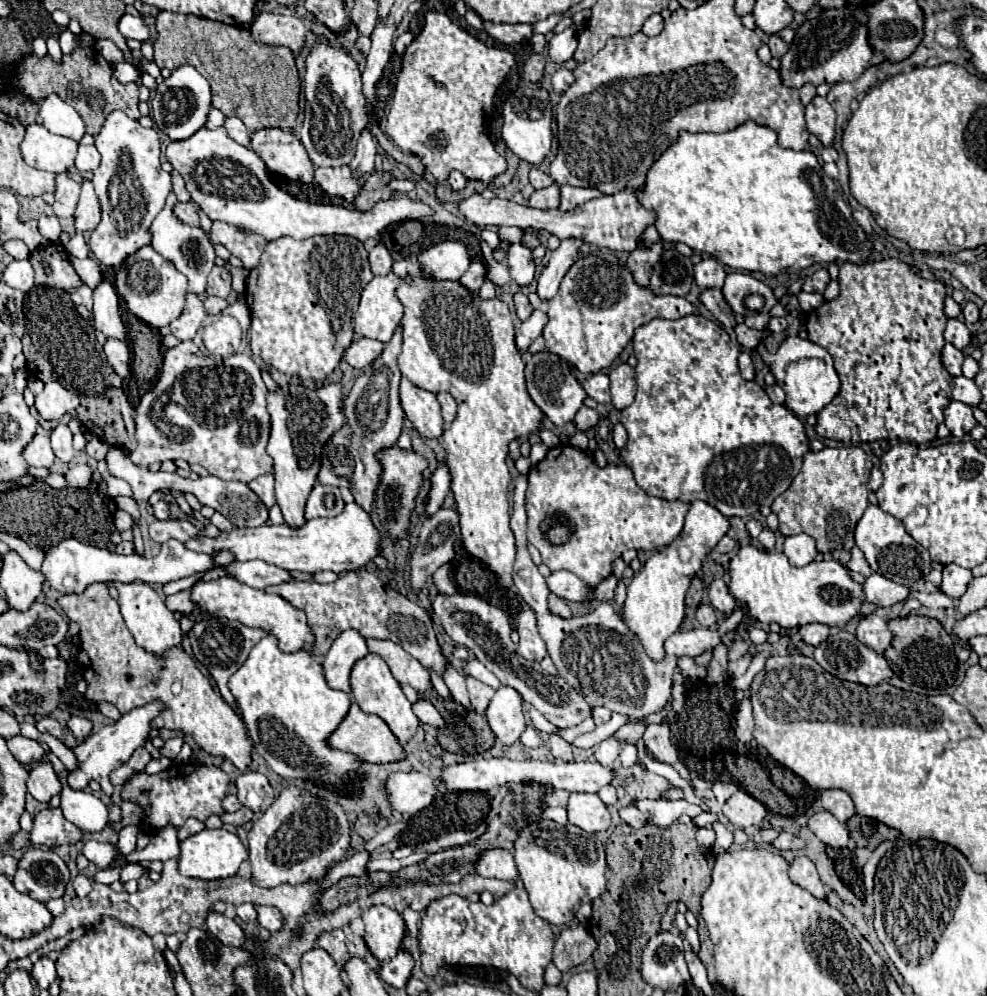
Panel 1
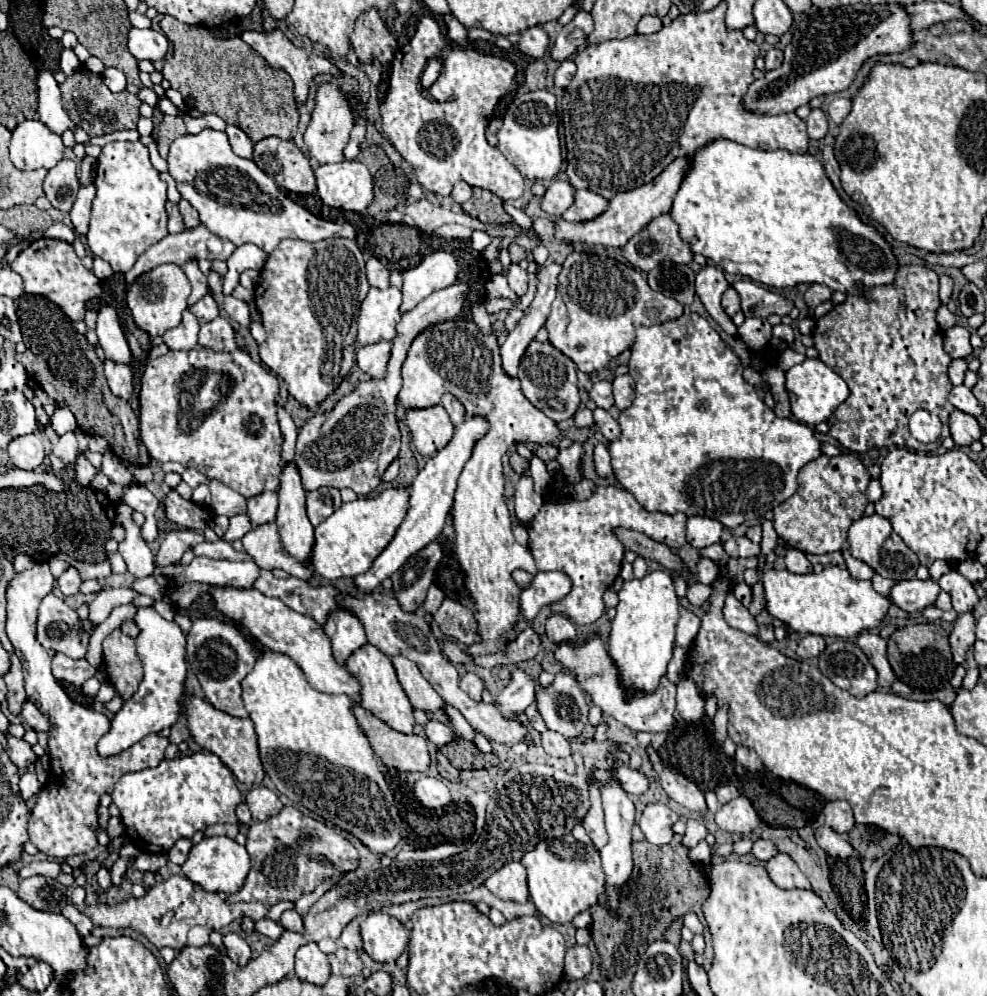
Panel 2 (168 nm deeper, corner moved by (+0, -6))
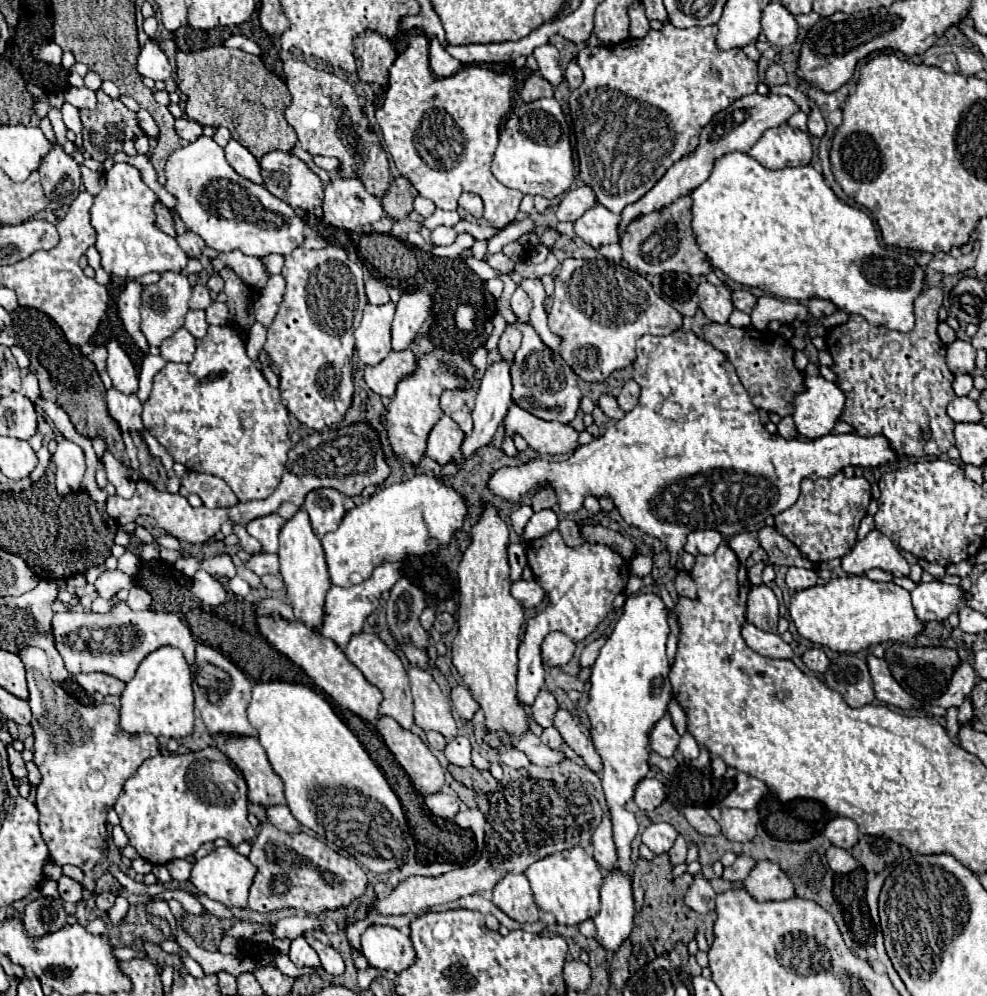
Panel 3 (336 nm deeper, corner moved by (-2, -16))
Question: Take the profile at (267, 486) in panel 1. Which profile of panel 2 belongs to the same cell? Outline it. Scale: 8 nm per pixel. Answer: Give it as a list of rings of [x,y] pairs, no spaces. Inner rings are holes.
[[[263,492],[259,496],[253,496],[247,500],[247,516],[253,522],[253,526],[261,526],[275,520],[277,514],[277,492]]]

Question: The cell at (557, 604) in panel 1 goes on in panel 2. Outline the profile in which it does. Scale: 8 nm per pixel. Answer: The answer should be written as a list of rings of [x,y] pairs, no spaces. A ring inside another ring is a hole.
[[[553,614],[545,624],[545,634],[553,644],[573,642],[575,640],[575,626],[567,616]]]

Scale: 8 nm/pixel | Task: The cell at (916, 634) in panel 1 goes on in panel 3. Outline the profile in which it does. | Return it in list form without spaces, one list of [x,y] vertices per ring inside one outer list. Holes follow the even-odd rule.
[[[889,644],[885,650],[885,662],[889,664],[893,678],[901,684],[905,692],[909,692],[913,698],[921,702],[931,702],[931,700],[937,700],[947,690],[951,674],[959,664],[959,656],[955,650],[943,648],[943,646],[911,648],[907,644]]]

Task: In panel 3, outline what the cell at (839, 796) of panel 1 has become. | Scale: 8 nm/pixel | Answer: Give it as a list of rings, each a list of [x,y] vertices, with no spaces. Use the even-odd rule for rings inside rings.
[[[837,816],[827,822],[825,836],[831,840],[833,846],[839,846],[843,850],[851,850],[857,844],[857,824],[849,818]]]

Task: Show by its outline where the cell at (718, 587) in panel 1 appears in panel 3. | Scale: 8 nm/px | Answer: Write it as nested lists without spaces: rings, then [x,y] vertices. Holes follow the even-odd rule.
[[[749,620],[743,622],[741,636],[743,636],[745,644],[761,656],[767,656],[767,658],[791,658],[793,656],[791,646],[785,644],[779,634],[763,632],[763,630],[755,628]]]

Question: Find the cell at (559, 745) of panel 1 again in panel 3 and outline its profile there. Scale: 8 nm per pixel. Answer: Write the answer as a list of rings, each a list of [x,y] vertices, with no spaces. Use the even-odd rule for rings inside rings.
[[[553,726],[543,730],[543,734],[541,734],[541,742],[543,742],[545,746],[549,746],[551,750],[561,750],[561,746],[563,746],[563,738],[561,738],[561,734],[559,734]]]

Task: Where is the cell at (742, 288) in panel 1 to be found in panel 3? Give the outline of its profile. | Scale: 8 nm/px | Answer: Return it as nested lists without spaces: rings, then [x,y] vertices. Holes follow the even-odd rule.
[[[761,296],[757,298],[755,308],[751,312],[751,322],[753,322],[753,328],[765,330],[771,320],[777,320],[781,324],[791,324],[797,318],[805,320],[807,316],[809,316],[807,308],[799,302],[779,300],[775,296]]]

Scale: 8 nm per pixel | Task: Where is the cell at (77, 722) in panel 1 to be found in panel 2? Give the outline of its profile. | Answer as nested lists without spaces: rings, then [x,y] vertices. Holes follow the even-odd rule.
[[[47,562],[35,564],[31,570],[17,574],[7,588],[7,636],[23,666],[27,698],[49,718],[49,774],[47,784],[37,796],[37,804],[29,818],[29,838],[39,852],[53,858],[67,858],[75,854],[87,854],[97,846],[97,808],[103,794],[111,794],[115,782],[125,772],[139,772],[149,766],[157,766],[163,760],[169,738],[159,734],[147,734],[121,754],[101,758],[97,742],[109,732],[111,720],[103,712],[95,712],[81,704],[75,704],[61,684],[51,674],[51,656],[37,642],[37,606],[53,590],[53,574]]]

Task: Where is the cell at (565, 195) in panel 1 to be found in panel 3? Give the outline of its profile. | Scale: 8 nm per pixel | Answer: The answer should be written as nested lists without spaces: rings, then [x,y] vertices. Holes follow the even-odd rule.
[[[595,204],[593,208],[589,208],[573,224],[575,234],[591,246],[619,242],[619,228],[617,226],[619,226],[619,216],[613,214],[611,210],[603,208],[601,204]]]

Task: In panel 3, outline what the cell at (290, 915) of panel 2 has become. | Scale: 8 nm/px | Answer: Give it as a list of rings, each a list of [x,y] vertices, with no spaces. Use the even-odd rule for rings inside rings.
[[[303,934],[303,938],[309,942],[309,946],[319,954],[321,958],[321,966],[329,972],[329,974],[343,974],[345,970],[345,964],[343,964],[343,958],[339,952],[335,952],[331,946],[327,944],[321,944],[317,938],[309,936],[309,934]]]

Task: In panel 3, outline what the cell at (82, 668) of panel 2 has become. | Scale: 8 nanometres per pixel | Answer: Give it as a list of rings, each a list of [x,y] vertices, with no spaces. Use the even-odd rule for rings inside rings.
[[[93,672],[93,674],[77,674],[73,676],[73,680],[89,694],[93,692],[101,692],[103,696],[113,696],[113,694],[121,694],[125,684],[119,682],[117,678],[113,676],[107,676],[107,674],[99,674],[99,672]]]

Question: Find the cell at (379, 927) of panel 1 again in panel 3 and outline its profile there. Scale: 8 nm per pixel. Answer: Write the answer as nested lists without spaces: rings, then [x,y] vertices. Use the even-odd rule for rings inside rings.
[[[369,926],[361,934],[363,956],[369,966],[399,974],[415,960],[415,948],[407,936],[391,926]]]

